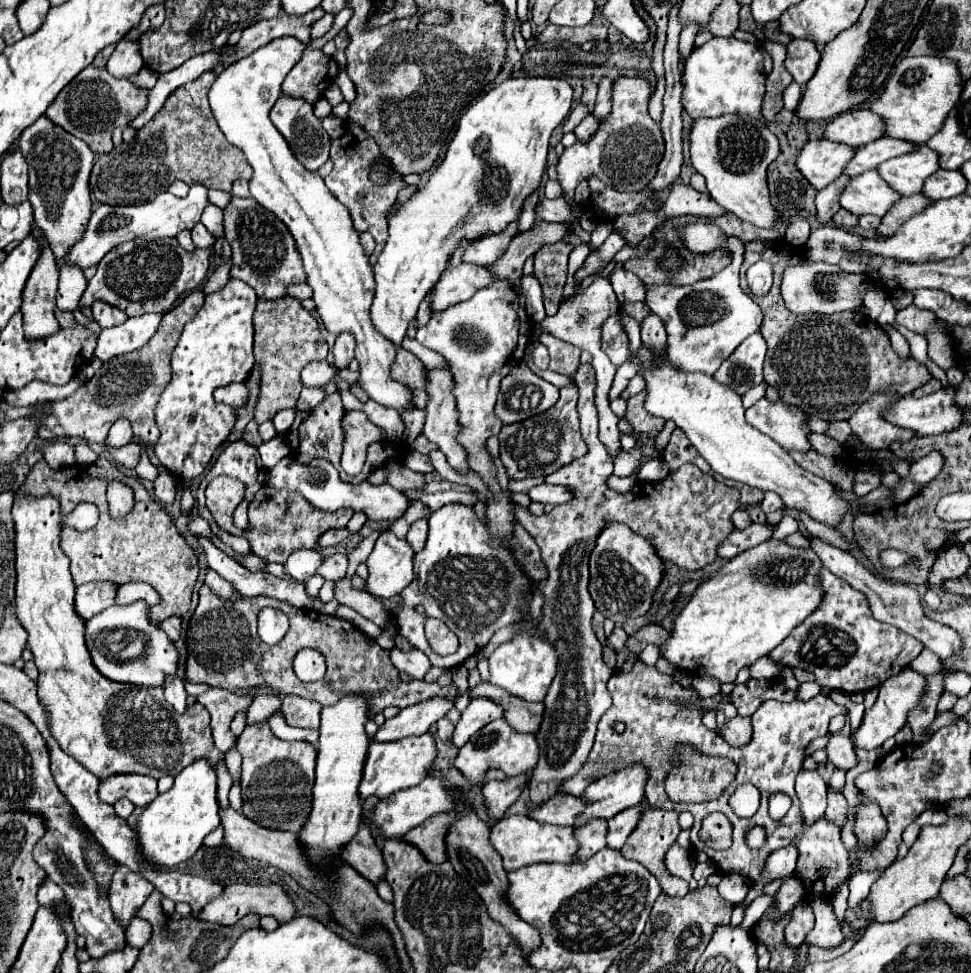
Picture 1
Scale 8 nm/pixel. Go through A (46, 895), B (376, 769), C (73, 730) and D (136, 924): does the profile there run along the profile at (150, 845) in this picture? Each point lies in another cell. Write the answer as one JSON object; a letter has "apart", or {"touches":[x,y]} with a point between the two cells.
{"A":"apart","B":"apart","C":{"touches":[193,761]},"D":"apart"}

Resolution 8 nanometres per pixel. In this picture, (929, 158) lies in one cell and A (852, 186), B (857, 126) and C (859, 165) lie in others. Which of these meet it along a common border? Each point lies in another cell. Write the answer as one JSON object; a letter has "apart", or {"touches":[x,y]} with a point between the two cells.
{"A":{"touches":[887,183]},"B":"apart","C":{"touches":[896,157]}}

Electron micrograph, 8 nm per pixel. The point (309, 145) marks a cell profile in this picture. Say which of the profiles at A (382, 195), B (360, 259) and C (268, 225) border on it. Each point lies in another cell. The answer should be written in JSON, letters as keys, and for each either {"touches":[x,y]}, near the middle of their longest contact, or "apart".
{"A":{"touches":[330,148]},"B":{"touches":[286,140]},"C":"apart"}

